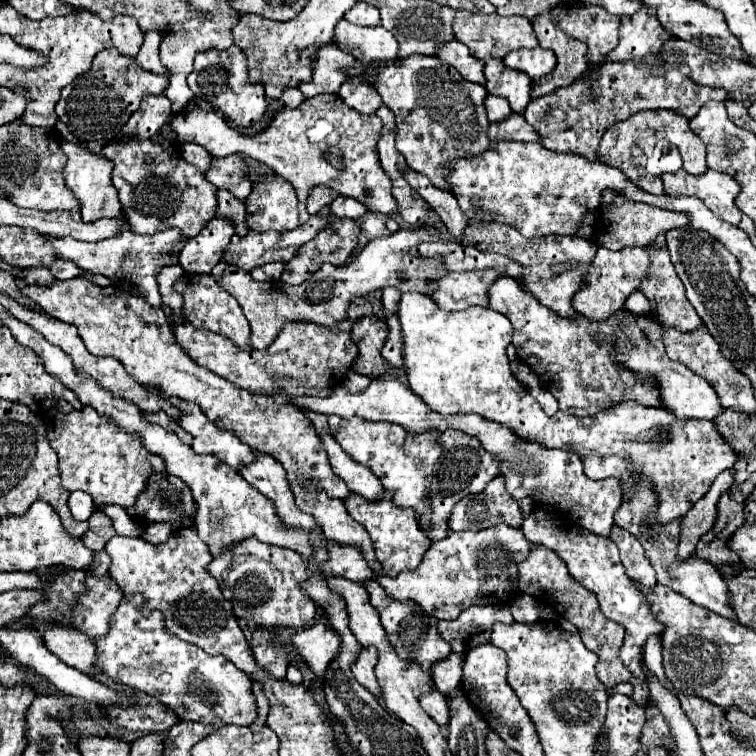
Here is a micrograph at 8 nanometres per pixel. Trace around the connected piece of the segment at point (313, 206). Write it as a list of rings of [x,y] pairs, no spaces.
[[[316,186],[312,188],[312,192],[308,194],[308,200],[306,200],[306,208],[310,214],[316,214],[320,208],[328,206],[334,198],[338,198],[338,194],[328,188],[328,186]]]

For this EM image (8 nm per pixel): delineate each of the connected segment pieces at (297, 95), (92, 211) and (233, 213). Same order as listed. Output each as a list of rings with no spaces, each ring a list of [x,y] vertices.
[[[286,88],[282,98],[280,98],[280,104],[284,106],[290,106],[290,108],[296,108],[304,102],[304,94],[298,90],[298,88]]]
[[[62,138],[62,146],[64,154],[68,156],[68,162],[62,170],[62,176],[66,180],[66,186],[76,194],[76,198],[80,200],[80,210],[82,210],[82,220],[84,222],[96,222],[100,218],[112,218],[116,216],[116,210],[118,210],[118,216],[122,216],[122,204],[118,200],[118,192],[112,184],[112,162],[108,162],[104,156],[96,156],[92,154],[90,150],[78,146],[78,144],[72,144],[68,140]]]
[[[218,190],[218,210],[216,210],[216,216],[220,218],[234,218],[234,224],[238,226],[236,228],[236,234],[238,236],[246,236],[248,234],[248,226],[246,226],[246,206],[244,202],[236,200],[230,192],[226,190]]]

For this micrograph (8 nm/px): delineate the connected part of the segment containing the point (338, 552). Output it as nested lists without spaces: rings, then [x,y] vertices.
[[[328,540],[324,574],[346,576],[352,582],[372,580],[376,576],[372,568],[368,568],[368,562],[364,562],[364,556],[360,556],[360,548],[356,548],[356,544],[334,544],[334,540]]]

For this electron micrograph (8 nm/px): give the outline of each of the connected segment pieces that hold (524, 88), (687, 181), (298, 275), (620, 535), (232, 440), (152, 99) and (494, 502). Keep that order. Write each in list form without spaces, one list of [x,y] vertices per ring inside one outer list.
[[[488,60],[484,72],[488,78],[486,90],[494,96],[506,98],[510,102],[510,108],[522,114],[530,102],[532,80],[528,80],[524,72],[514,72],[512,68],[504,68],[502,60]]]
[[[684,170],[664,174],[664,188],[670,196],[698,196],[720,220],[738,226],[742,212],[734,200],[740,194],[740,184],[728,174],[708,170],[702,176],[692,176]]]
[[[330,218],[326,222],[326,228],[320,230],[314,240],[306,242],[296,252],[296,258],[286,262],[286,270],[282,272],[282,282],[286,282],[286,284],[302,284],[304,280],[308,280],[308,276],[312,276],[312,272],[318,272],[320,266],[326,264],[326,262],[330,262],[330,264],[344,264],[344,262],[348,262],[348,258],[352,256],[352,252],[358,246],[358,236],[360,236],[360,222],[358,220]]]
[[[616,524],[612,526],[610,540],[620,548],[620,560],[622,560],[622,566],[626,568],[628,578],[634,582],[640,582],[644,586],[654,586],[656,572],[648,564],[648,558],[644,556],[644,550],[642,550],[642,544]]]
[[[168,398],[168,400],[176,408],[180,408],[182,416],[178,424],[194,436],[192,448],[198,454],[216,454],[224,464],[228,464],[234,470],[238,470],[240,464],[254,462],[254,450],[248,444],[240,442],[234,432],[224,432],[216,428],[216,424],[212,424],[206,418],[206,414],[200,410],[198,404],[180,398]]]
[[[144,96],[140,108],[134,112],[134,116],[126,122],[115,140],[120,140],[134,134],[140,138],[154,136],[166,122],[166,118],[172,114],[172,104],[166,96]]]
[[[496,476],[484,492],[480,492],[478,496],[466,496],[464,500],[460,500],[450,516],[450,530],[484,530],[496,524],[510,524],[514,528],[520,528],[520,524],[524,522],[524,518],[528,516],[528,512],[532,512],[534,508],[534,500],[514,500],[506,488],[504,488],[504,476]]]

